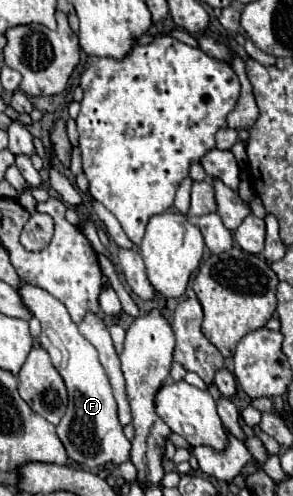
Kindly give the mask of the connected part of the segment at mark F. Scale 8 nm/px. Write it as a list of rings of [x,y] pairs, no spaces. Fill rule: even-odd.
[[[21,279],[17,293],[21,297],[21,303],[31,311],[31,315],[41,321],[41,345],[51,355],[51,361],[61,373],[69,391],[67,413],[57,425],[57,435],[65,445],[67,455],[89,469],[105,467],[107,463],[125,463],[129,459],[131,443],[123,435],[123,425],[117,419],[117,403],[111,393],[109,377],[105,375],[105,369],[99,363],[95,347],[79,333],[65,305],[51,293],[31,285],[25,279]]]

